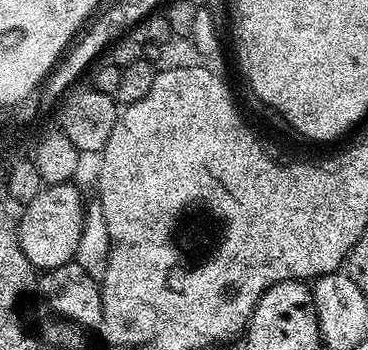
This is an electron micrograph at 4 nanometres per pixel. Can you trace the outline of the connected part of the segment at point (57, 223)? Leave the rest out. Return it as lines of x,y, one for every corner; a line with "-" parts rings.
73,182
52,183
43,186
35,199
25,204
26,211
17,220
20,249
24,249
24,257
39,272
51,271
74,259
76,249
80,245
80,233
84,225
86,207
82,203
82,195
74,188

